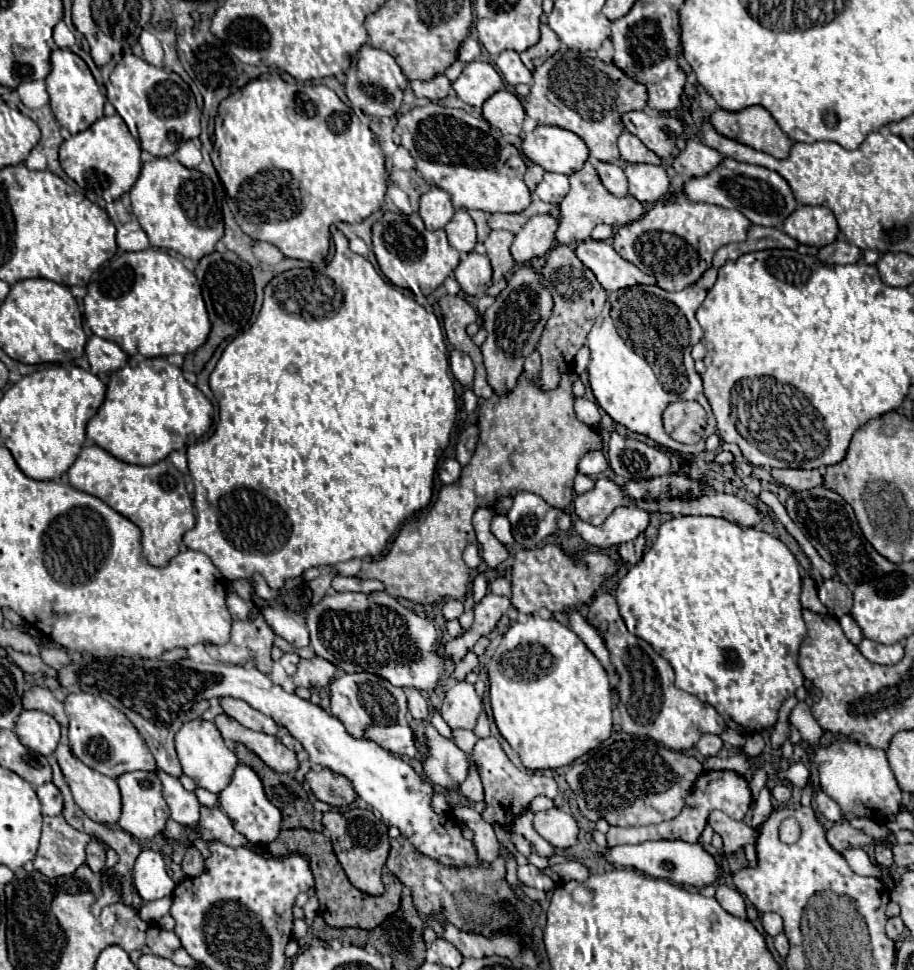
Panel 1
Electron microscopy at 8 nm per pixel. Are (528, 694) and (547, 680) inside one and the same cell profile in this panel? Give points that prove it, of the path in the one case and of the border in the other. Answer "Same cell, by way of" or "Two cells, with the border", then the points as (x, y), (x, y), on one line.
Same cell, by way of (537, 690)

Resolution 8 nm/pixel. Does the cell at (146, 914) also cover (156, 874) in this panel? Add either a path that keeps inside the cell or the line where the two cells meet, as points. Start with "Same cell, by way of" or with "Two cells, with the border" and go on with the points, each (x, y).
Two cells, with the border (144, 902), (157, 901), (158, 899), (162, 899), (162, 897), (172, 896)

